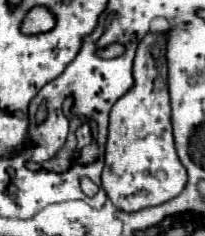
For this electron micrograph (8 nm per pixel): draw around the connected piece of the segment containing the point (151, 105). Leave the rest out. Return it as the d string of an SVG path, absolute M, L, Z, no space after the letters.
M151 32L139 42L139 52L133 66L135 84L121 96L109 115L108 137L105 144L103 190L109 200L123 212L137 212L149 206L163 204L179 196L187 184L187 170L183 168L171 132L171 106L167 92L167 32Z

